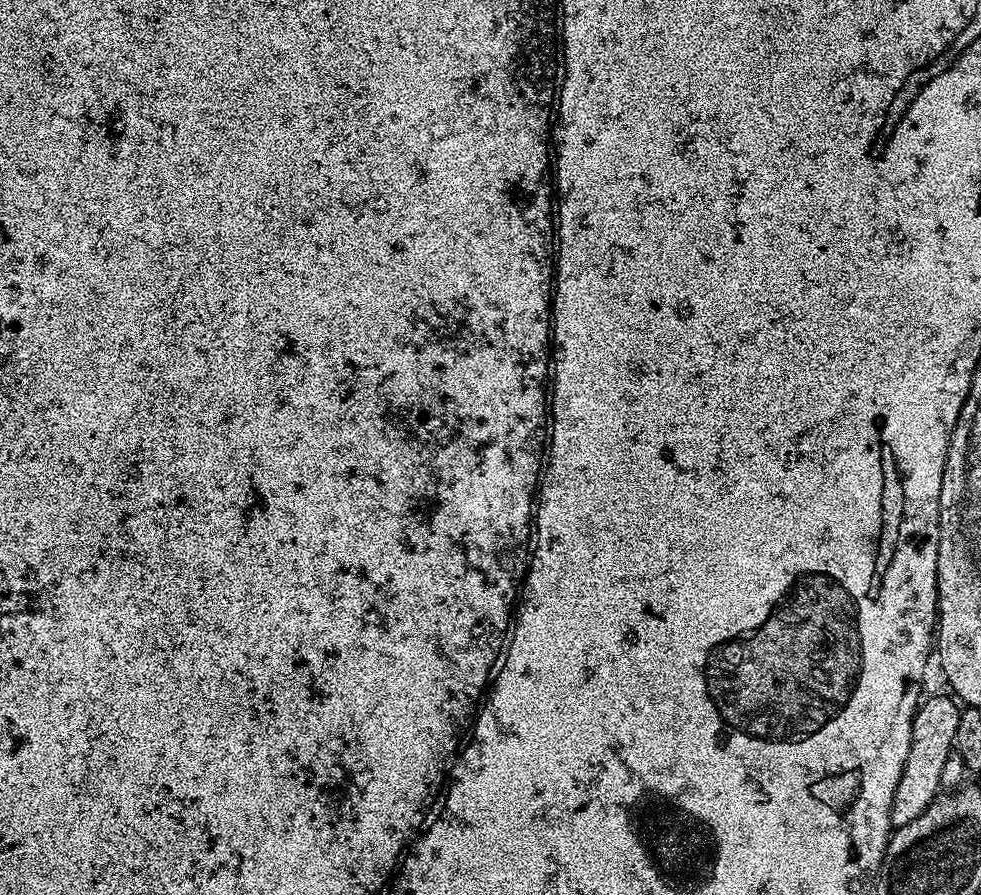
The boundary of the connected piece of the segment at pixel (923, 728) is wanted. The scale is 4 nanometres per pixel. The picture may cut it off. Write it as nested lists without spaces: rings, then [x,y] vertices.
[[[951,695],[948,696],[932,696],[929,700],[928,697],[921,699],[916,715],[912,717],[910,754],[906,754],[906,766],[902,770],[902,778],[898,778],[898,790],[894,790],[894,802],[890,806],[890,822],[893,829],[914,822],[914,818],[918,818],[918,814],[922,814],[922,810],[926,810],[926,806],[930,806],[930,802],[934,802],[934,798],[942,791],[940,787],[942,769],[955,749],[954,734],[958,734],[958,718],[962,711],[961,705]]]

